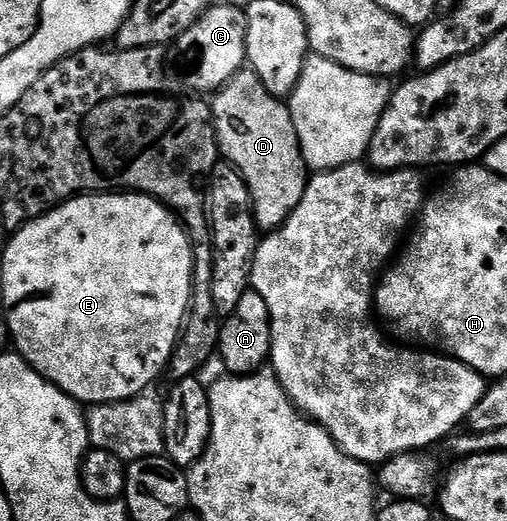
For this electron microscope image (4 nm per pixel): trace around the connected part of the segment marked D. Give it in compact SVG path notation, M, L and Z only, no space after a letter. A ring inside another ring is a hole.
M243 68L211 98L213 129L224 161L243 176L253 201L253 219L265 232L276 232L299 208L307 185L307 167L301 154L288 105L272 98L259 76Z

